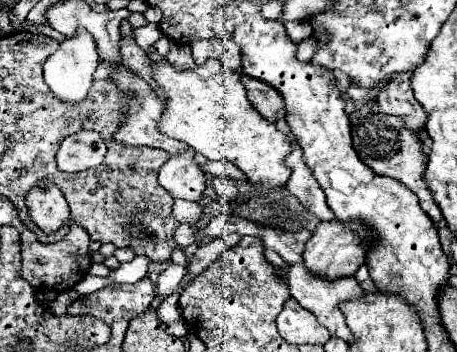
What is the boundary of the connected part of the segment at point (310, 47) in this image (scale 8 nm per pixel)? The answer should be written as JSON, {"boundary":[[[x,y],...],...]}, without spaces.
{"boundary":[[[313,36],[303,40],[299,46],[297,46],[297,60],[301,62],[309,62],[313,58],[313,52],[315,52],[317,44],[313,44]]]}

